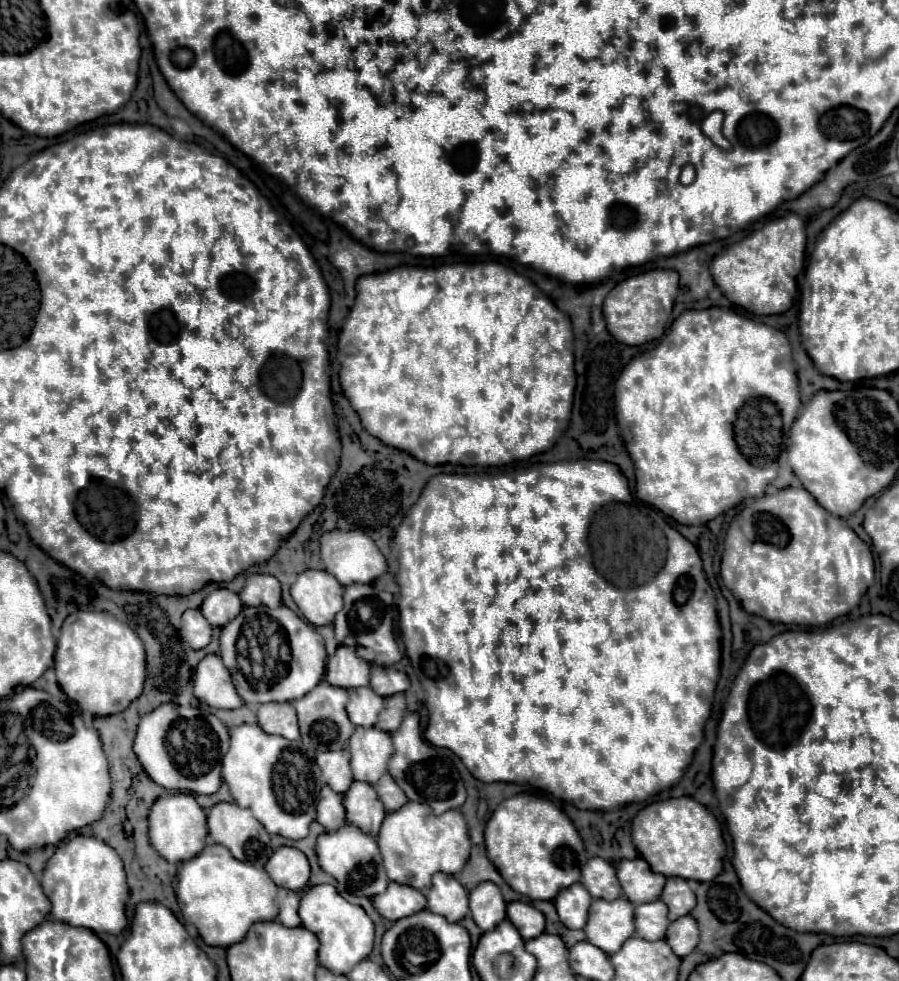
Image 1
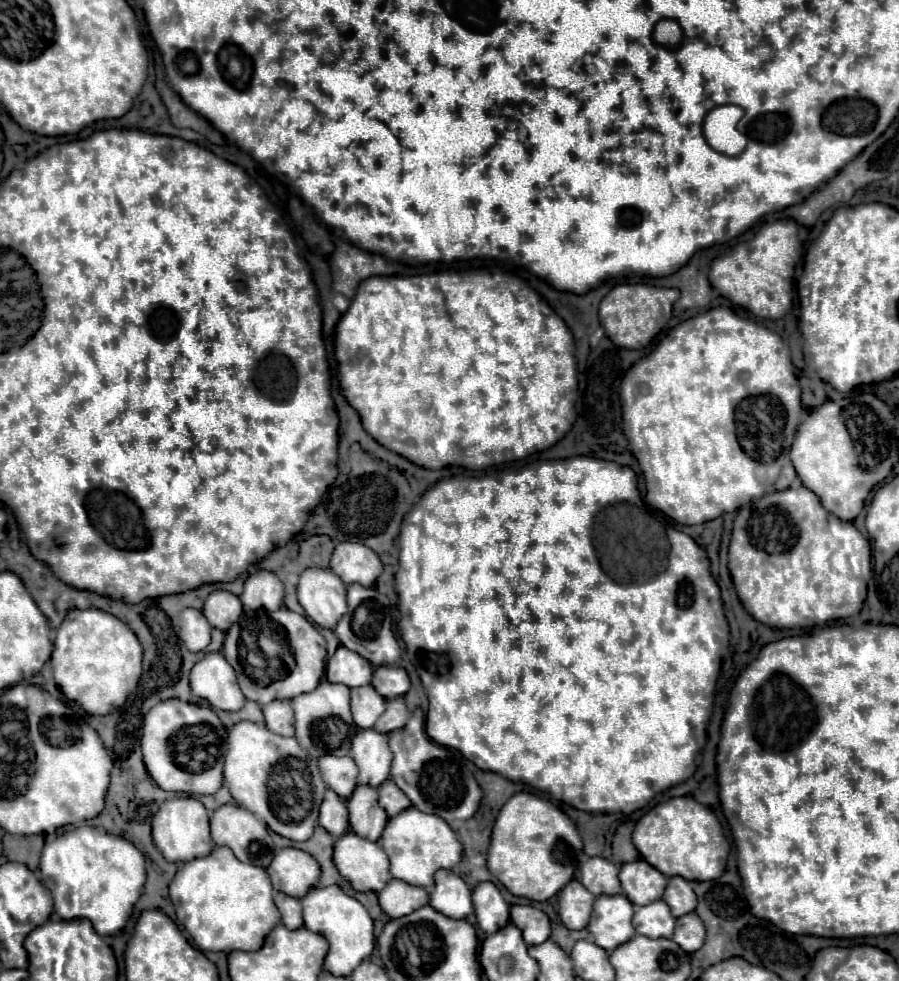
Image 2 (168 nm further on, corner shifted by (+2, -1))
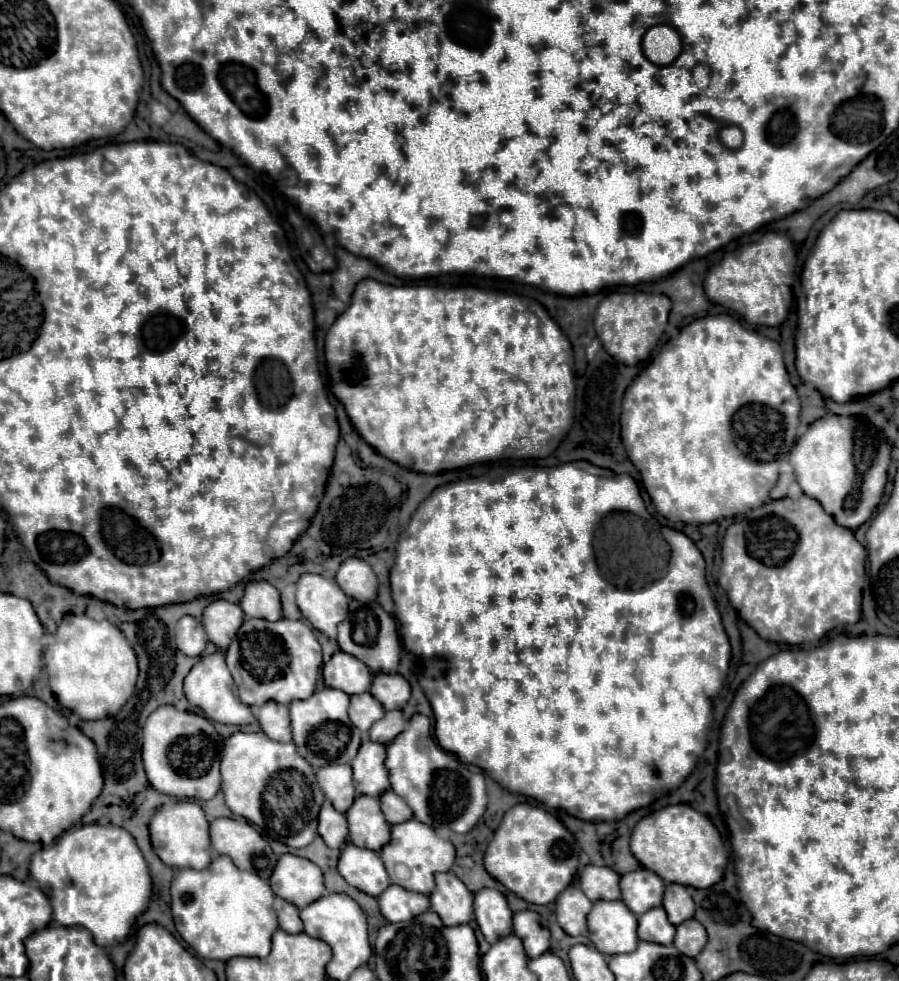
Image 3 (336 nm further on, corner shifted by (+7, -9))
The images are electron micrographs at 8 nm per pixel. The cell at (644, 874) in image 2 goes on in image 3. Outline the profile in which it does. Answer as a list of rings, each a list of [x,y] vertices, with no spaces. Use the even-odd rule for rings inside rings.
[[[639,868],[621,876],[621,900],[635,914],[643,914],[651,908],[661,906],[663,890],[663,880],[647,868]]]

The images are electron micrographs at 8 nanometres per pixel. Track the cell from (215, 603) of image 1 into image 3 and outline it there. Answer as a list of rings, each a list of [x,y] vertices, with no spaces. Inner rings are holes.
[[[227,600],[211,602],[203,612],[203,628],[207,632],[207,638],[221,650],[229,648],[241,624],[243,610],[239,608],[239,604],[231,604]]]

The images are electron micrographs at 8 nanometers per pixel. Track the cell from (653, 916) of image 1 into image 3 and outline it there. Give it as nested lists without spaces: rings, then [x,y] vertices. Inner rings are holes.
[[[651,908],[643,916],[639,916],[639,940],[651,940],[657,944],[673,944],[675,926],[667,920],[667,912],[663,908]]]

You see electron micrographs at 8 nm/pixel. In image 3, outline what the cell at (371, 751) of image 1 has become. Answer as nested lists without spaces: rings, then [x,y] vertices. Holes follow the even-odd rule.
[[[365,740],[359,748],[359,754],[351,762],[353,780],[357,794],[381,796],[391,788],[389,770],[385,768],[385,746]]]

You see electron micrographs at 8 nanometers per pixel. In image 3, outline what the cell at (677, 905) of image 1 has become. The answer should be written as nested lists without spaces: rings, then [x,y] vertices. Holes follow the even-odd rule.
[[[667,884],[665,886],[665,898],[663,898],[663,908],[669,914],[671,924],[681,924],[695,914],[695,902],[689,896],[687,888],[681,884]]]

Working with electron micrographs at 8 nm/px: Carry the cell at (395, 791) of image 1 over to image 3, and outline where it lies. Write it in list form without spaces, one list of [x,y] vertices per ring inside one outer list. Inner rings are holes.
[[[387,790],[381,796],[381,810],[385,814],[385,820],[389,824],[401,824],[413,818],[411,808],[405,804],[405,800],[401,796],[397,796],[393,790]]]

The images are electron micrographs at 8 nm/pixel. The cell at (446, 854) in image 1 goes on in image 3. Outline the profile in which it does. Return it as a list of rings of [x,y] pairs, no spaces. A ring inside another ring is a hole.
[[[413,818],[391,828],[391,844],[381,850],[381,858],[393,884],[429,896],[435,890],[435,874],[447,872],[453,866],[455,848],[449,840],[439,838],[431,826]]]

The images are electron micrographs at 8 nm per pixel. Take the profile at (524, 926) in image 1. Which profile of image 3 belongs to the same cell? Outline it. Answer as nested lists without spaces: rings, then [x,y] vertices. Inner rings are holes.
[[[521,910],[513,916],[513,934],[523,940],[529,958],[537,958],[549,950],[549,928],[537,912]]]

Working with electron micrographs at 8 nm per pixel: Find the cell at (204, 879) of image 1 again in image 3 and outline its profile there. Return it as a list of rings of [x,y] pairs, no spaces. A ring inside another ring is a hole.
[[[217,856],[205,870],[193,870],[193,868],[179,870],[171,882],[171,910],[173,910],[175,928],[181,934],[181,938],[197,952],[199,958],[225,960],[225,962],[235,956],[265,958],[271,950],[271,936],[277,930],[273,900],[275,894],[271,886],[263,878],[239,870],[229,856]],[[183,894],[191,894],[193,898],[185,902]],[[267,894],[269,894],[269,916],[267,916]],[[267,936],[269,936],[269,948],[267,948]]]

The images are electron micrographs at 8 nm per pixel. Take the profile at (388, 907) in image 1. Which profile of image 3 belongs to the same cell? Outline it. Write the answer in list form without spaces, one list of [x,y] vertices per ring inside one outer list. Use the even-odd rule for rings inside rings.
[[[391,884],[377,900],[381,914],[389,922],[405,922],[429,910],[429,896],[419,892],[409,892],[395,884]]]

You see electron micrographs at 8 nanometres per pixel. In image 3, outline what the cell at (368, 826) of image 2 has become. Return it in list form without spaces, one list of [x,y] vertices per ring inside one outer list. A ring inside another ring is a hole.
[[[357,796],[345,816],[349,822],[349,838],[355,846],[381,850],[391,842],[391,826],[379,808],[379,798]]]

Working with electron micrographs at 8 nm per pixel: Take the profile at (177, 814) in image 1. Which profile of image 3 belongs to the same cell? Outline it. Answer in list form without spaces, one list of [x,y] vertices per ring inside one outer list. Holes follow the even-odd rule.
[[[181,800],[171,806],[163,806],[155,812],[149,824],[151,842],[157,856],[173,868],[195,868],[203,870],[211,862],[211,842],[209,842],[209,822],[205,812],[197,802]]]

